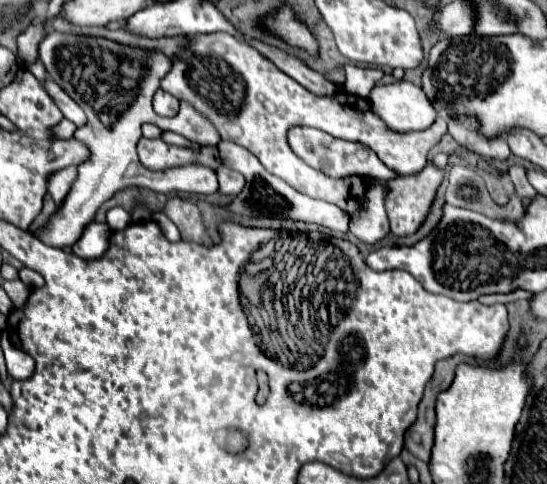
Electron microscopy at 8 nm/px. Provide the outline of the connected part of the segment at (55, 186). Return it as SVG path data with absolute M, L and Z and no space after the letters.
M70 165L58 173L52 175L52 179L48 179L48 193L52 195L52 199L56 201L56 205L62 203L62 199L66 197L66 193L70 191L72 183L76 179L76 167Z

